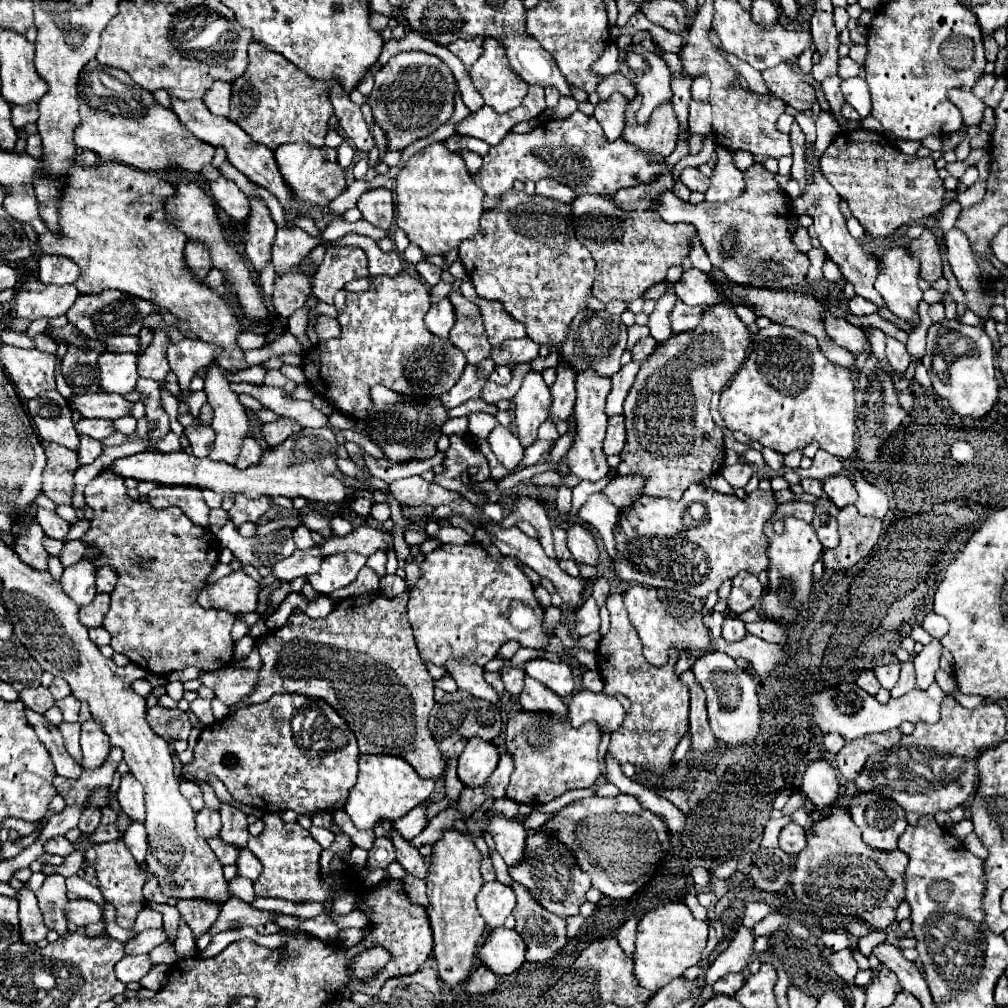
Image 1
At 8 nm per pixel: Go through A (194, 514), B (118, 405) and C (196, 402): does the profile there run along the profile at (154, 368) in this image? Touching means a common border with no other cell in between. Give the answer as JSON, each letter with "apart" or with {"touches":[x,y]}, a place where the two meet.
{"A":"apart","B":"apart","C":"apart"}

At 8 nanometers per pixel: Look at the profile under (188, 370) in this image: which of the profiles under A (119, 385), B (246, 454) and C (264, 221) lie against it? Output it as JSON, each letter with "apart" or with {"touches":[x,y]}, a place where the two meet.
{"A":"apart","B":"apart","C":"apart"}

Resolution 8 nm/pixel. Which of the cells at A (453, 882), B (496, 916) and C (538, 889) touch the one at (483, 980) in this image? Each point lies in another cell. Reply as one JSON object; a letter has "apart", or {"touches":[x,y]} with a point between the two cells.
{"A":{"touches":[468,976]},"B":"apart","C":"apart"}

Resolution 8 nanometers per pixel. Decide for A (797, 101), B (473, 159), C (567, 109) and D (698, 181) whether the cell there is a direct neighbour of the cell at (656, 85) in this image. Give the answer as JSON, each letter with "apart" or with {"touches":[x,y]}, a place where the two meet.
{"A":"apart","B":"apart","C":"apart","D":"apart"}

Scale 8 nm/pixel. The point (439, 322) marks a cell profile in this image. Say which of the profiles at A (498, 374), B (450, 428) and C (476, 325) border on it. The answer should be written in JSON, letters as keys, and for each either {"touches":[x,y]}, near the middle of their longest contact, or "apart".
{"A":"apart","B":"apart","C":{"touches":[454,316]}}

